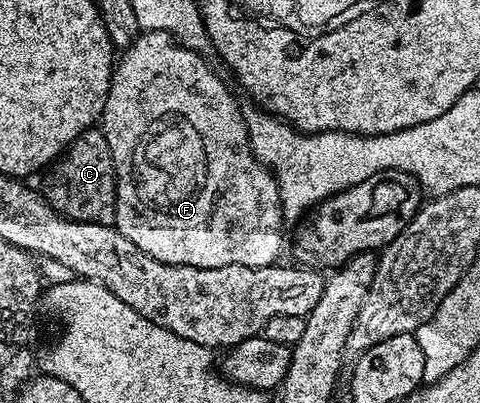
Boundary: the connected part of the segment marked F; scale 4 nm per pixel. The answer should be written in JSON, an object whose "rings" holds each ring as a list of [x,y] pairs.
{"rings":[[[159,29],[142,31],[134,42],[121,50],[114,66],[114,74],[110,76],[108,99],[104,103],[104,111],[100,118],[102,134],[108,139],[108,147],[112,151],[114,173],[118,176],[118,202],[114,212],[114,225],[128,239],[147,253],[152,259],[172,265],[191,265],[198,268],[218,268],[239,264],[250,268],[267,268],[279,260],[282,253],[282,204],[278,184],[274,174],[261,165],[250,148],[250,135],[246,130],[246,118],[243,110],[238,110],[238,101],[230,94],[230,89],[218,78],[218,73],[210,69],[203,54],[197,49],[188,49],[179,45],[171,34]]]}

